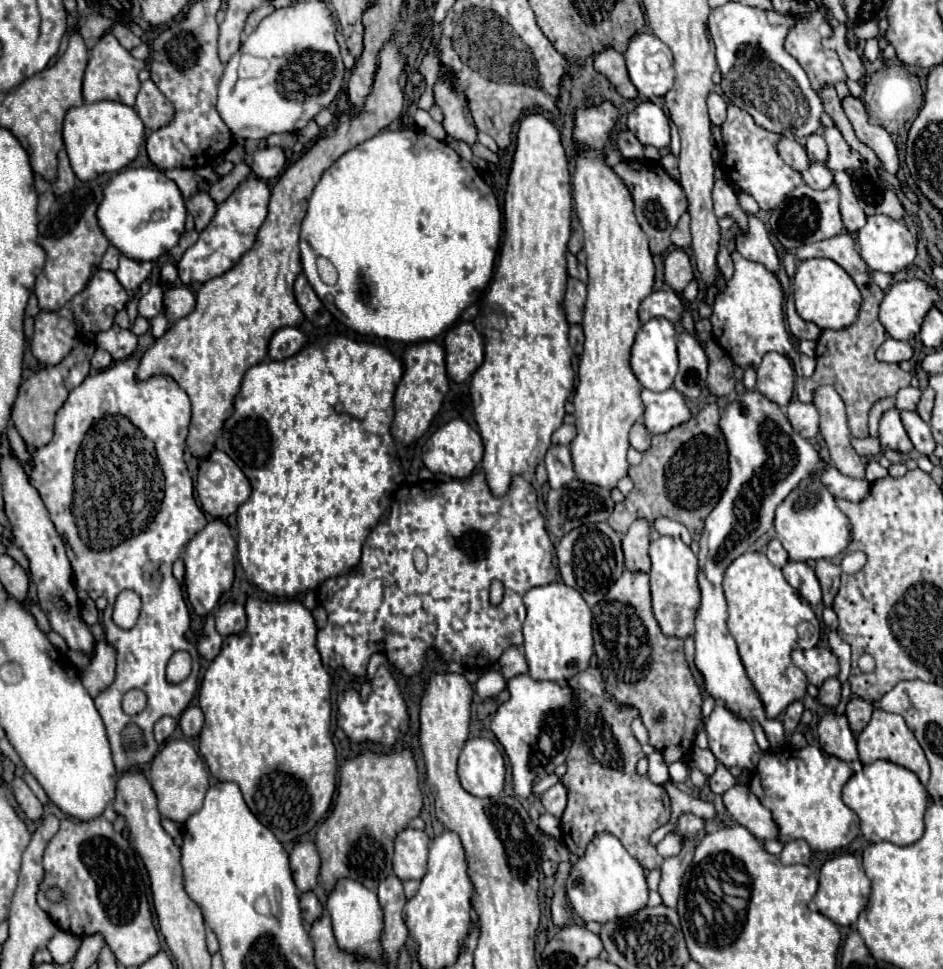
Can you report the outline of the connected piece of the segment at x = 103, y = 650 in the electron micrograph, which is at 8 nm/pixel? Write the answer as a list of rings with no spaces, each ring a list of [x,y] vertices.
[[[99,640],[93,650],[91,664],[81,672],[83,686],[87,692],[95,698],[103,688],[111,684],[115,678],[115,662],[117,662],[117,650],[107,640]]]

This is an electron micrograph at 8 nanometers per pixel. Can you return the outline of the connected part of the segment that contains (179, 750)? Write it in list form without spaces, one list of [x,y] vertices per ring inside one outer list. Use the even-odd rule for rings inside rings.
[[[171,740],[163,746],[163,750],[155,754],[149,780],[157,794],[157,806],[161,816],[173,822],[185,822],[193,812],[197,812],[203,806],[203,798],[209,788],[207,766],[187,740]]]

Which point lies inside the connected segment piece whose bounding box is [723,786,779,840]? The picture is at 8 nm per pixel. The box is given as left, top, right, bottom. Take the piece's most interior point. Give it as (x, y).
(742, 804)

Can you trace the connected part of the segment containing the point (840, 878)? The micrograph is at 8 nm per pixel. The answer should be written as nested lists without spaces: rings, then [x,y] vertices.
[[[843,854],[843,856],[835,856],[835,858],[827,860],[821,866],[819,890],[813,898],[813,902],[815,902],[817,910],[823,916],[827,916],[831,922],[835,922],[839,926],[853,926],[857,922],[859,912],[863,910],[863,906],[869,900],[869,892],[871,892],[871,880],[859,866],[857,858],[851,854]]]

